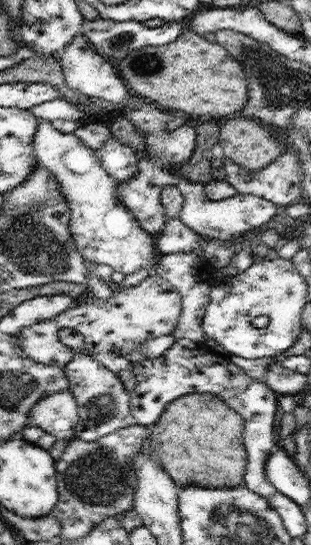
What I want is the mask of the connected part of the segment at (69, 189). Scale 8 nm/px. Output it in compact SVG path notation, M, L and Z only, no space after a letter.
M39 120L37 135L33 139L33 150L37 160L51 173L61 187L61 193L66 197L70 207L70 234L73 236L75 246L81 256L95 264L108 265L113 272L121 272L129 275L148 267L149 271L156 271L158 267L158 251L156 247L156 237L149 235L136 217L125 207L125 204L118 198L117 187L119 183L111 178L105 169L101 167L101 162L95 150L82 144L81 139L74 134L57 131L51 121Z

